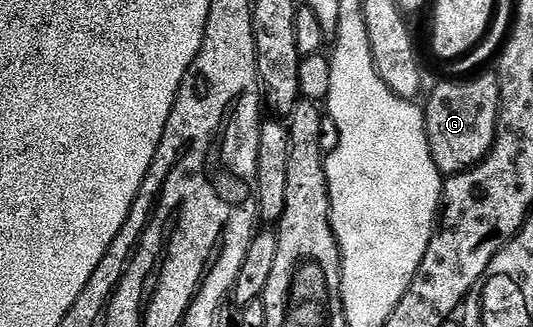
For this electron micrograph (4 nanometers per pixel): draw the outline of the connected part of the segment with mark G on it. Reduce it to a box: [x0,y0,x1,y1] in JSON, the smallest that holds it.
[424,71,502,177]

